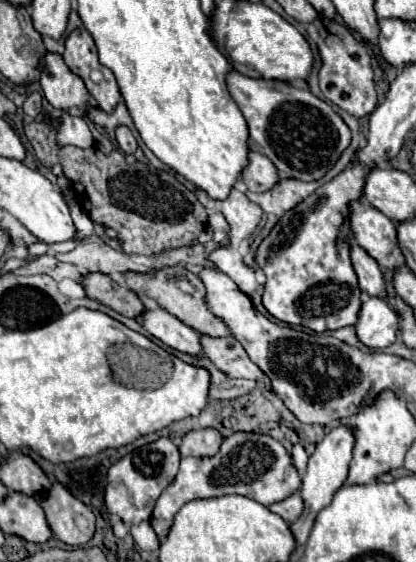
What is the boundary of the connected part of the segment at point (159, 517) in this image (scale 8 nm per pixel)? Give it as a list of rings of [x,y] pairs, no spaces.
[[[237,431],[223,439],[221,449],[213,457],[181,459],[181,467],[175,481],[163,491],[163,495],[155,503],[155,509],[151,515],[151,527],[155,529],[159,539],[165,539],[177,511],[187,501],[193,501],[193,499],[207,499],[207,497],[237,493],[237,495],[255,499],[261,505],[273,505],[277,501],[287,499],[291,493],[299,489],[301,489],[301,477],[293,465],[291,455],[277,439],[261,433]]]

